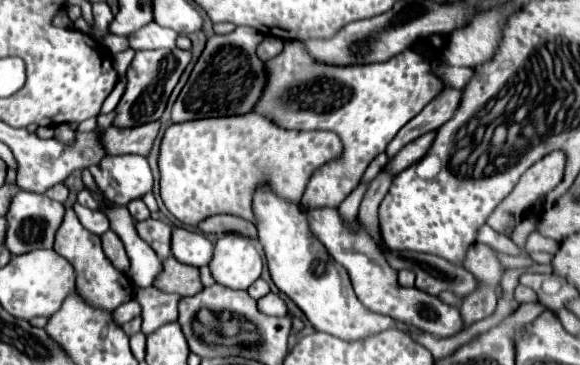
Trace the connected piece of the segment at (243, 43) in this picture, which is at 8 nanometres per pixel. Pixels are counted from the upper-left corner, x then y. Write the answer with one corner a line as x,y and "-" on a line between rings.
239,26
225,36
219,34
211,36
171,108
171,120
187,122
195,118
249,114
261,100
269,78
265,62
255,52
259,42
261,42
261,32
249,26

